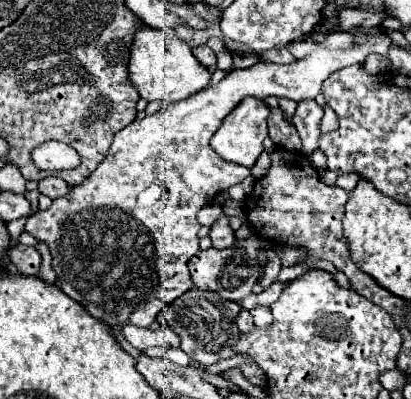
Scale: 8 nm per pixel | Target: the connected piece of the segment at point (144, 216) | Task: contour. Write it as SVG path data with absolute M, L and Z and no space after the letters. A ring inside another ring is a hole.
M381 32L379 36L355 34L355 44L347 50L327 50L319 46L293 64L259 62L245 70L233 70L217 86L207 86L207 90L193 94L193 98L165 106L157 114L135 120L133 124L119 130L105 160L79 186L71 188L67 196L53 200L49 210L35 212L25 224L25 232L49 246L59 288L69 298L77 300L93 318L111 326L149 326L155 322L165 304L173 302L195 286L187 262L199 252L197 232L201 224L195 218L197 212L205 204L213 202L219 188L231 188L251 174L245 166L229 164L219 158L209 146L209 136L213 136L213 130L221 126L223 118L247 96L259 100L267 96L289 98L293 102L313 100L321 92L321 84L331 72L345 66L363 64L373 52L387 54L391 44L393 40L387 32Z

